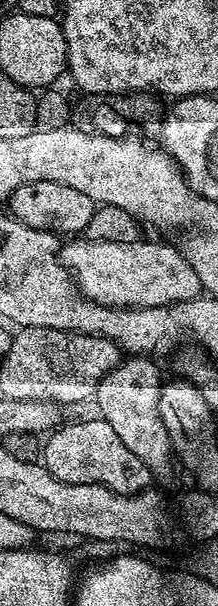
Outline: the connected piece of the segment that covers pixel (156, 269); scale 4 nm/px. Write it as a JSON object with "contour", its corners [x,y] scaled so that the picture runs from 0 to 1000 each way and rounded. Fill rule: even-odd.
{"contour":[[[385,389],[339,391],[275,408],[271,424],[298,444],[335,454],[339,467],[385,490],[477,505],[775,505],[789,498],[853,498],[927,490],[922,464],[894,446],[807,404],[752,406],[739,399],[633,396],[601,403],[440,399]]]}

